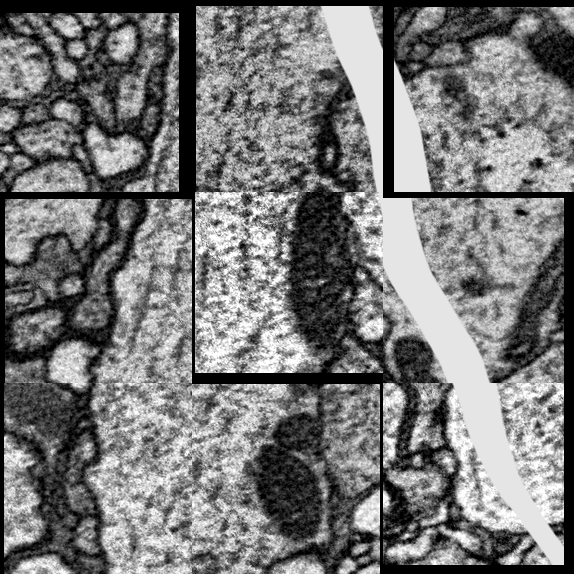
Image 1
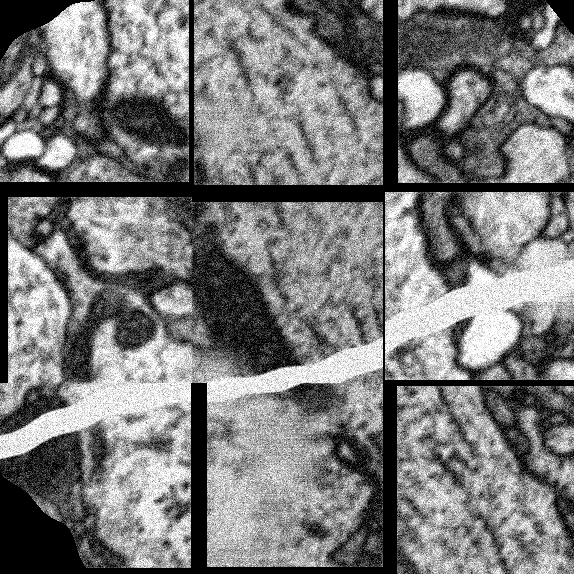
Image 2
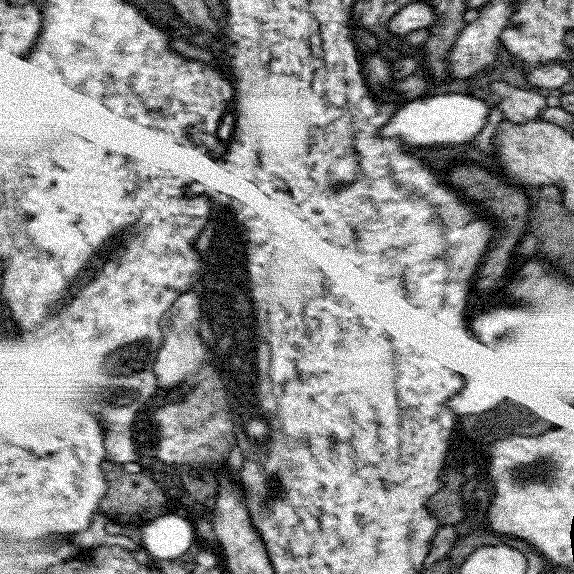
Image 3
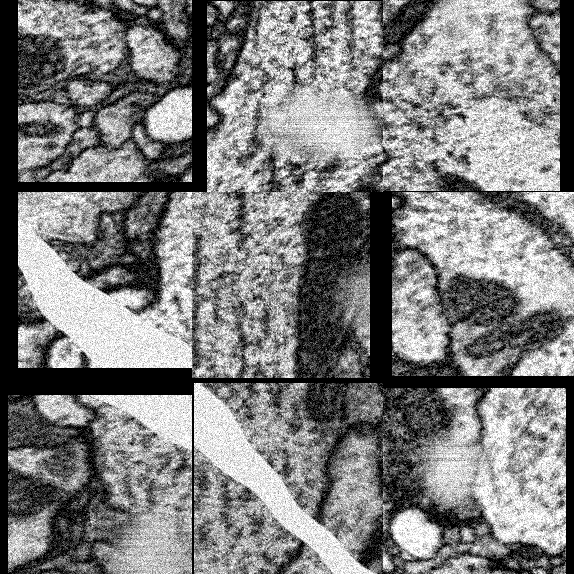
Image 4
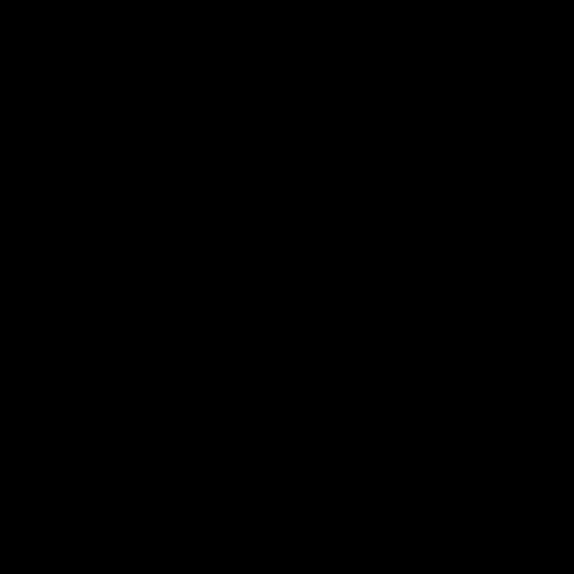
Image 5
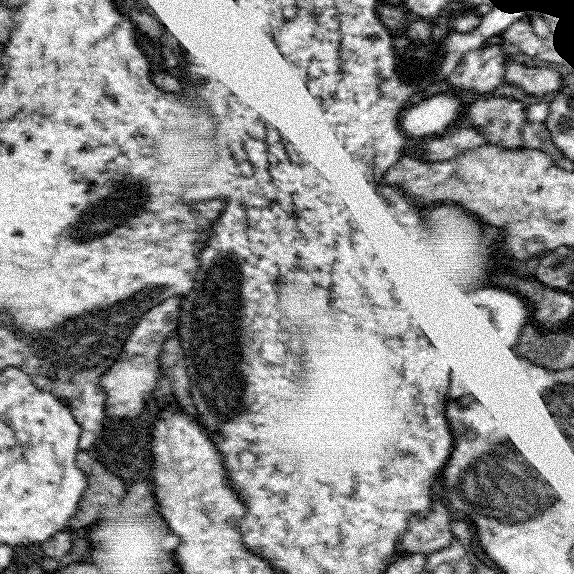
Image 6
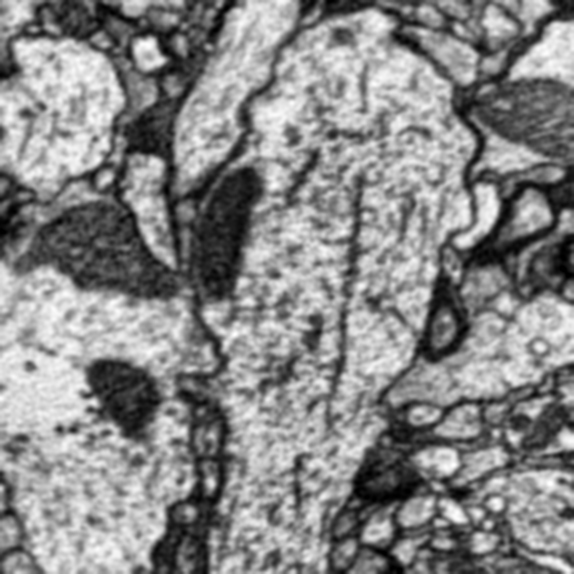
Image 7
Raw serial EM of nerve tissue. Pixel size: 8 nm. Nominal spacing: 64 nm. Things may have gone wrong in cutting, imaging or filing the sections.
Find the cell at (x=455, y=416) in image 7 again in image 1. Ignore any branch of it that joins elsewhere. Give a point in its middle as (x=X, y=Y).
(x=54, y=138)

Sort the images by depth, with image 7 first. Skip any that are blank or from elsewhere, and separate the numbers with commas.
7, 6, 4, 3, 2, 1

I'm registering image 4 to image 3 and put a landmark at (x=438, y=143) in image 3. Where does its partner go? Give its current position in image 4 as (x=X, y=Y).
(x=180, y=139)

